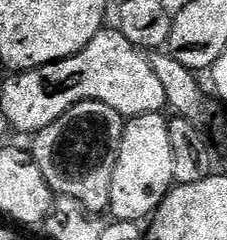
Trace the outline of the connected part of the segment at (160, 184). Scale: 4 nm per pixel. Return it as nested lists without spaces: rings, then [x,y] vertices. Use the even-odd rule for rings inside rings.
[[[148,113],[128,118],[125,122],[109,196],[108,212],[113,213],[111,217],[114,222],[141,223],[152,218],[163,203],[163,199],[169,194],[169,190],[174,188],[169,121],[163,118],[161,113]]]

